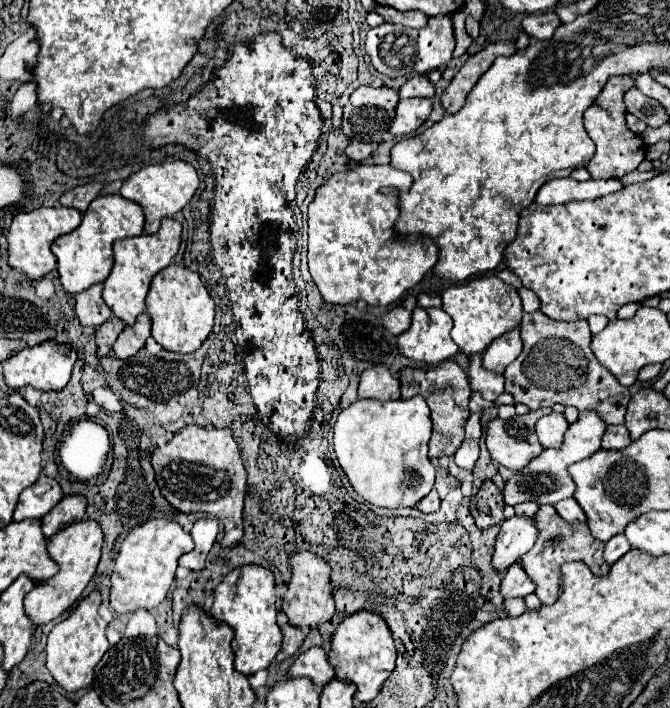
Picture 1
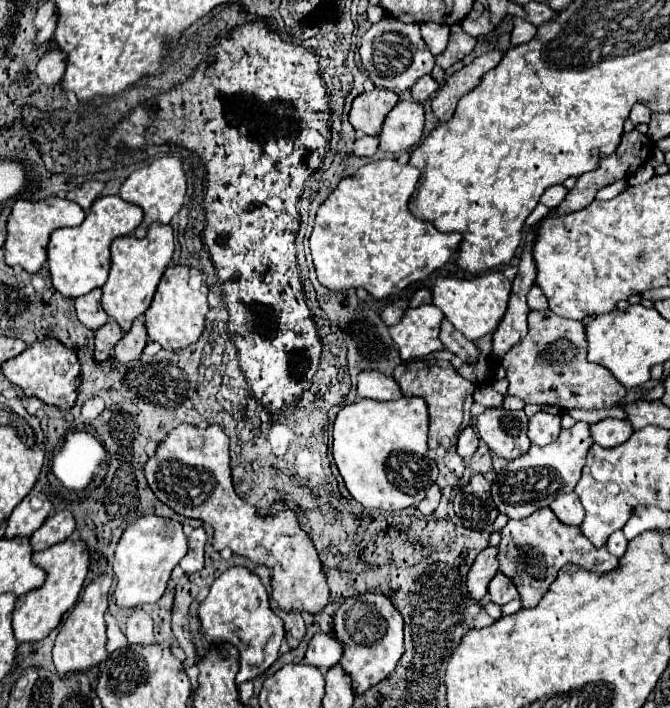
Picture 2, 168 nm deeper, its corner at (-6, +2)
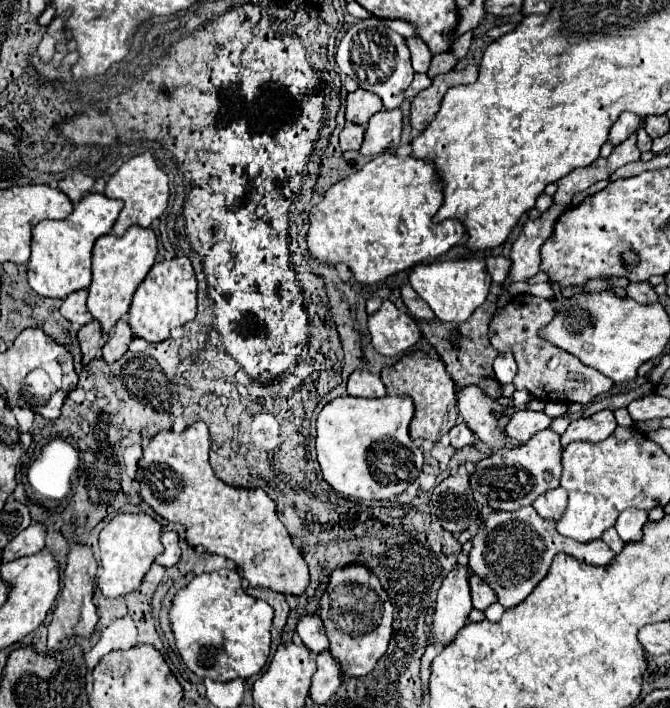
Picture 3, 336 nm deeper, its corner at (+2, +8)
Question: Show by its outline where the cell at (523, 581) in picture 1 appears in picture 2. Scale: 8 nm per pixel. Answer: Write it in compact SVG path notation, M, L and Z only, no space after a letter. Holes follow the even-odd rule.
M495 574L493 580L489 582L489 600L503 606L509 600L519 598L519 592L515 590L515 586L511 584L511 578L503 578L503 574Z

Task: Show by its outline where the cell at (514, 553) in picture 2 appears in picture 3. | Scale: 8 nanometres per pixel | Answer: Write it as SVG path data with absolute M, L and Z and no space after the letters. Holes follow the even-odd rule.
M533 506L519 508L515 512L499 512L499 510L481 510L483 526L473 538L473 548L469 552L469 566L477 576L487 580L487 584L497 592L497 602L505 608L513 608L521 604L533 588L547 576L551 560L555 554L565 552L579 562L605 566L615 558L615 552L603 544L603 540L593 542L577 542L567 536L561 536L555 528L555 522L543 520Z

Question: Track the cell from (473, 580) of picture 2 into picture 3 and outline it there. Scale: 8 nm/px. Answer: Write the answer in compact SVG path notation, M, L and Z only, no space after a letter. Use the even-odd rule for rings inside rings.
M457 564L445 578L437 594L433 614L433 638L441 644L449 644L457 632L467 624L471 608L471 588L467 584L471 576L469 564Z

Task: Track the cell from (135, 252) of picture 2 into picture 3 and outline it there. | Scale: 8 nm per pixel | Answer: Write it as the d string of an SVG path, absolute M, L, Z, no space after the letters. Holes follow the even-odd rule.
M131 226L123 236L105 234L93 246L93 282L89 286L87 308L101 322L103 332L109 332L123 314L129 312L131 300L139 284L149 274L157 258L157 236L151 228Z

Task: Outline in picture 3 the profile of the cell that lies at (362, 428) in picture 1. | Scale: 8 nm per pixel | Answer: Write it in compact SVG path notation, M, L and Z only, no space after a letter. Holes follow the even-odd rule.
M355 370L349 376L347 394L349 396L325 404L317 418L315 446L323 478L333 486L333 490L345 496L391 500L405 492L423 470L423 452L413 446L409 436L409 424L415 412L413 400L407 394L385 396L387 390L381 378L367 370Z

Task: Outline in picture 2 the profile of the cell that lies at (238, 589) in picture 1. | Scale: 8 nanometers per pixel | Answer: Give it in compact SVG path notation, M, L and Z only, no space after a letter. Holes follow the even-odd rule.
M229 568L213 584L207 598L199 604L197 616L205 634L205 640L213 646L233 644L239 650L237 682L247 682L263 674L277 658L279 644L285 638L283 620L269 608L269 596L259 576L247 568Z

